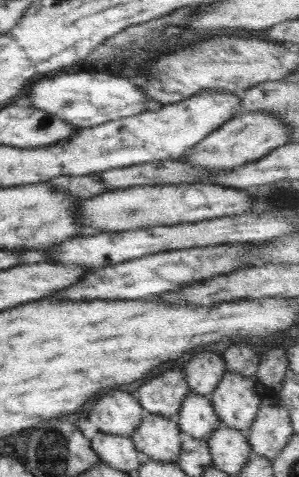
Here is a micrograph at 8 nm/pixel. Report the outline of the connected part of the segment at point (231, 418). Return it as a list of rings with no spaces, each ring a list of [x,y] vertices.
[[[226,369],[209,399],[221,422],[227,427],[247,431],[259,411],[262,397],[268,393],[256,376],[243,376]]]

